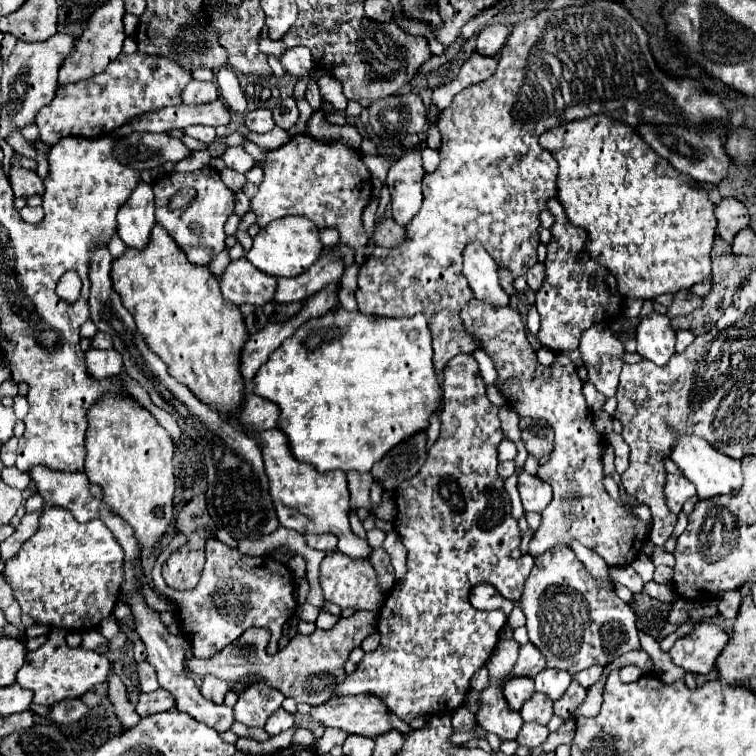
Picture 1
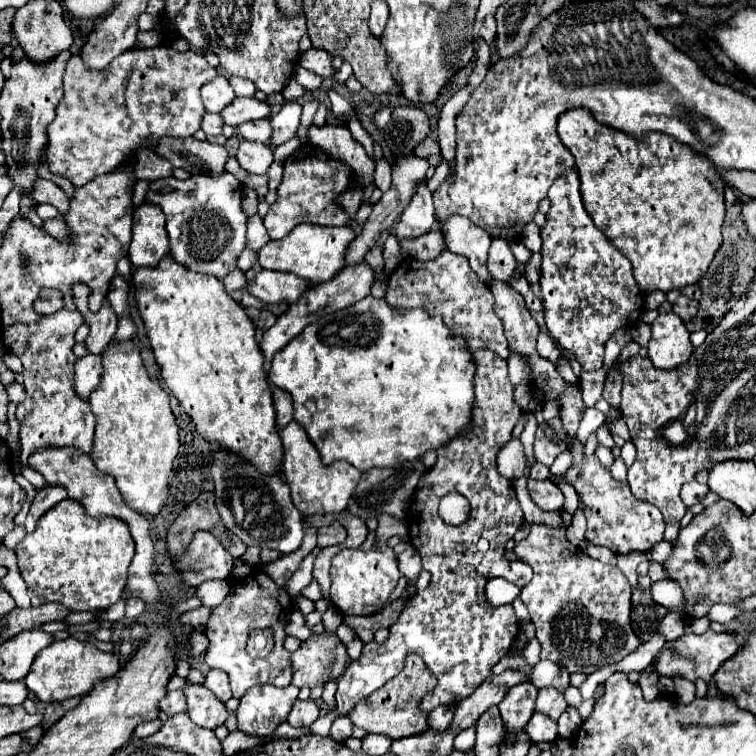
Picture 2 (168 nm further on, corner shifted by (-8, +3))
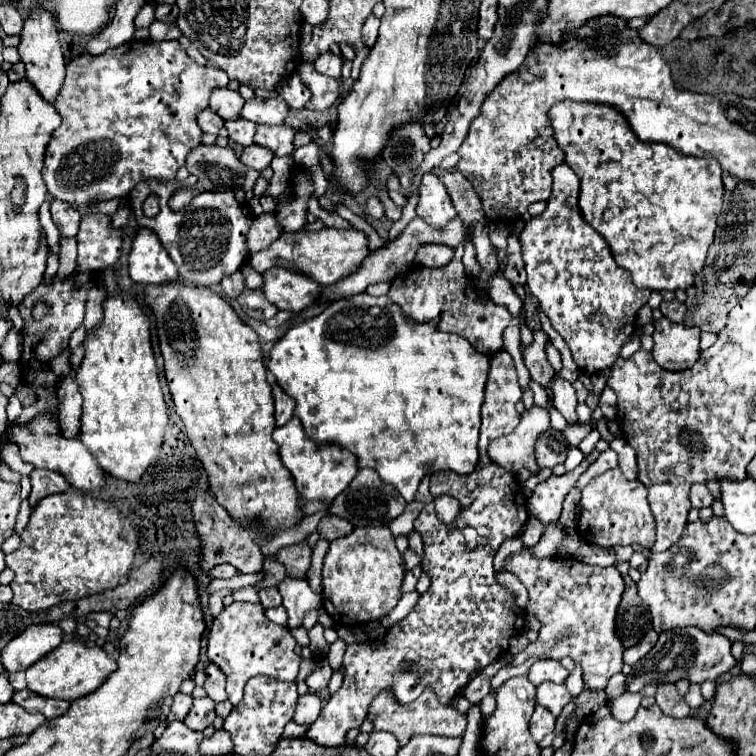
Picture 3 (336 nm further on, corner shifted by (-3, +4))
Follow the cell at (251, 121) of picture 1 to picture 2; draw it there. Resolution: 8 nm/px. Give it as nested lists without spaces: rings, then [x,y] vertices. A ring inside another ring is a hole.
[[[258,119],[258,121],[250,121],[238,127],[240,135],[246,141],[262,141],[266,143],[270,139],[270,119]]]

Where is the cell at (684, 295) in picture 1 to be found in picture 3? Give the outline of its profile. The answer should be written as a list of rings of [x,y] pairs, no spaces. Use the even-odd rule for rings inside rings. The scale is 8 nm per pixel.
[[[671,300],[671,302],[661,302],[661,312],[665,318],[669,318],[671,322],[683,322],[685,314],[687,314],[687,308],[685,304],[677,302],[677,300]]]

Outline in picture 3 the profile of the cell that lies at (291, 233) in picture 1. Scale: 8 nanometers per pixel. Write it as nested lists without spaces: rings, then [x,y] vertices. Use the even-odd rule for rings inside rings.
[[[323,228],[319,232],[297,232],[297,234],[281,234],[269,248],[255,252],[249,256],[249,266],[257,272],[271,270],[273,266],[285,266],[287,270],[309,274],[317,284],[329,286],[343,276],[349,276],[357,270],[357,266],[367,256],[367,236],[361,230],[337,230],[337,228]]]

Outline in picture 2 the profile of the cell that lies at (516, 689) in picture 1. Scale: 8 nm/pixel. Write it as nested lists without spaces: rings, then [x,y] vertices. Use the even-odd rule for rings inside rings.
[[[524,681],[524,683],[510,687],[504,701],[498,705],[504,727],[510,735],[526,729],[526,725],[534,713],[536,693],[538,693],[538,689],[532,683]]]

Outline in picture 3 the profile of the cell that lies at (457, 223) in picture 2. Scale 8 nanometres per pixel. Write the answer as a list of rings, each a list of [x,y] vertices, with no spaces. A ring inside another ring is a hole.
[[[431,172],[426,173],[421,182],[417,216],[421,216],[433,228],[445,228],[447,222],[453,220],[453,216],[457,216],[457,210],[451,204],[451,198],[445,186]]]

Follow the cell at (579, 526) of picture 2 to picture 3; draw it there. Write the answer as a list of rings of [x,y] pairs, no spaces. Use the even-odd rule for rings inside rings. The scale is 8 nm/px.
[[[609,448],[609,450],[605,450],[605,452],[601,452],[599,454],[599,458],[581,474],[581,478],[577,480],[577,484],[575,484],[575,488],[579,488],[579,490],[583,490],[583,486],[587,486],[587,482],[593,478],[593,476],[597,476],[597,474],[603,474],[603,472],[607,472],[607,470],[613,470],[613,468],[617,468],[618,466],[618,456]]]

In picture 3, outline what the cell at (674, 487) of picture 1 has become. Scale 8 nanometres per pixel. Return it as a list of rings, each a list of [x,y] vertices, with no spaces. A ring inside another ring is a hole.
[[[693,484],[691,486],[691,506],[693,508],[703,508],[703,506],[711,506],[713,496],[709,494],[709,490],[705,488],[705,484]]]

